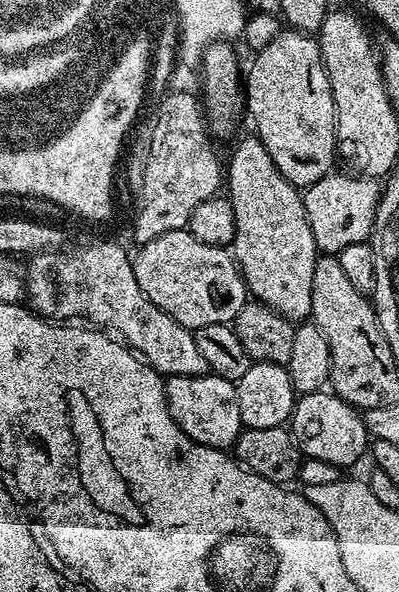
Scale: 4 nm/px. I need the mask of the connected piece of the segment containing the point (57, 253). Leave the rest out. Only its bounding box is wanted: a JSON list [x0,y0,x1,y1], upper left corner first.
[23,243,210,377]

